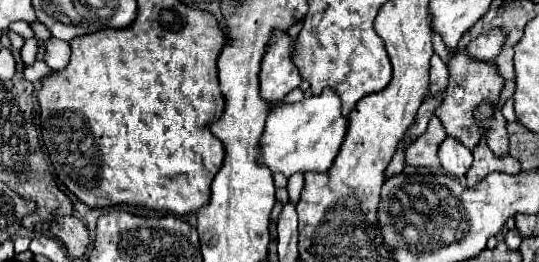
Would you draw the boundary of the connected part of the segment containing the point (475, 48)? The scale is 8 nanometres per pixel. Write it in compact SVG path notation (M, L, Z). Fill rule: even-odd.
M492 30L490 34L482 34L482 36L478 36L476 40L472 40L472 42L466 46L466 54L468 54L472 60L492 62L492 60L498 56L498 52L500 52L502 42L504 42L504 32Z

